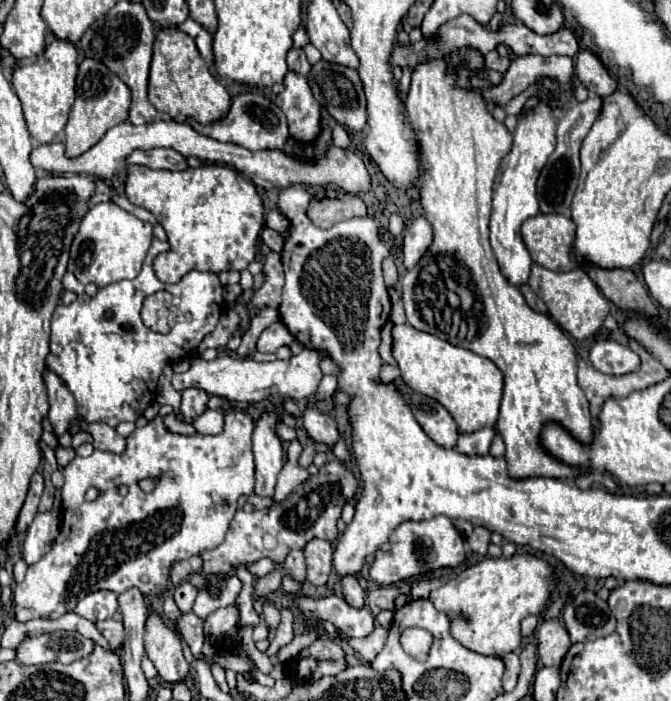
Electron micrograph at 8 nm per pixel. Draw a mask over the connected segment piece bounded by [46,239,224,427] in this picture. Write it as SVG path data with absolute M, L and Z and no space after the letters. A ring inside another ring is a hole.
M154 239L144 267L134 281L112 283L100 289L96 297L80 295L72 305L58 305L52 315L46 367L74 393L78 417L86 423L108 423L110 427L116 427L122 421L136 421L154 401L162 369L196 353L200 341L218 325L224 311L224 289L218 277L214 273L188 271L176 285L166 285L152 271L154 257L164 251L168 251L168 245ZM156 291L168 291L174 297L180 297L180 311L188 317L176 323L176 331L170 331L168 335L146 329L140 319L144 297ZM106 311L114 311L114 319L104 319Z

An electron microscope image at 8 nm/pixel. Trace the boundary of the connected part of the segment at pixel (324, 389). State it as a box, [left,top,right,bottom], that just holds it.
[316,375,338,399]

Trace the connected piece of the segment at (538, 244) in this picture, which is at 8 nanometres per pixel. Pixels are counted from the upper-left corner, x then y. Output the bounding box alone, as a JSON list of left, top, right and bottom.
[520,213,578,271]

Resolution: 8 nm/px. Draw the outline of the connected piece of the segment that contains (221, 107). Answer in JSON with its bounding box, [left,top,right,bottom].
[148,27,230,125]

